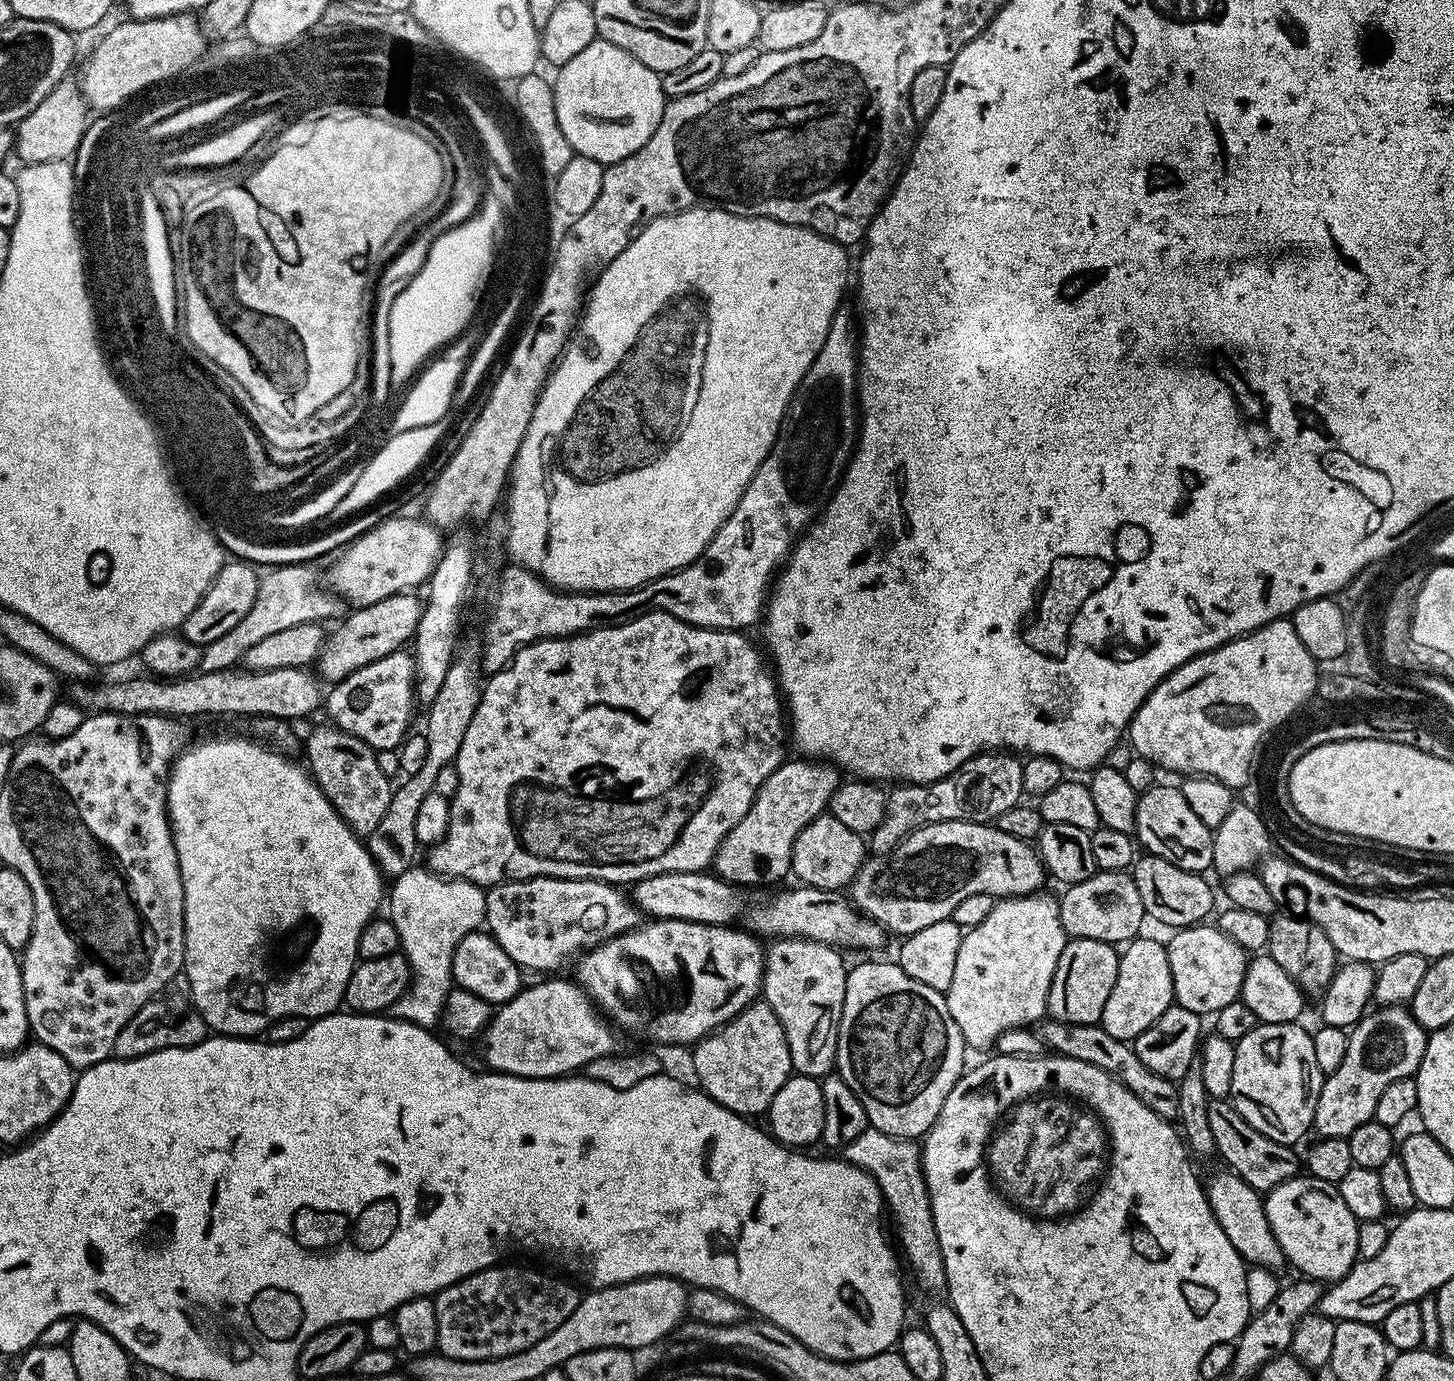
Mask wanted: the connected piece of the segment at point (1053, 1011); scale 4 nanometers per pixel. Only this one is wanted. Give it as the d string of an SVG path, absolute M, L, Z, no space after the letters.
M1072 938L1058 958L1058 970L1054 970L1054 982L1048 995L1047 1015L1067 1024L1099 1024L1106 998L1114 990L1114 978L1118 978L1120 952L1113 945L1094 938Z

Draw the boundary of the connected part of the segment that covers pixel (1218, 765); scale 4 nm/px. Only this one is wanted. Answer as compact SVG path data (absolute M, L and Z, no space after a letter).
M1291 619L1275 620L1258 630L1240 636L1220 648L1187 660L1142 702L1126 733L1133 753L1155 764L1157 769L1181 772L1181 777L1209 776L1234 790L1252 776L1256 747L1283 720L1288 720L1317 691L1318 661L1302 646Z

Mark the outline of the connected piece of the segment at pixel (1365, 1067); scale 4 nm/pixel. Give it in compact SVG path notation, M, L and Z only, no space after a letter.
M1380 1006L1375 1010L1377 1012L1369 1011L1361 1016L1360 1021L1351 1029L1346 1058L1342 1058L1342 1066L1338 1066L1338 1070L1325 1079L1312 1119L1312 1128L1317 1132L1315 1134L1317 1137L1326 1140L1347 1138L1351 1132L1358 1130L1358 1126L1362 1126L1362 1122L1375 1117L1378 1098L1382 1098L1390 1082L1398 1082L1398 1078L1407 1076L1415 1077L1416 1071L1420 1068L1428 1045L1429 1033L1414 1019L1407 1007Z

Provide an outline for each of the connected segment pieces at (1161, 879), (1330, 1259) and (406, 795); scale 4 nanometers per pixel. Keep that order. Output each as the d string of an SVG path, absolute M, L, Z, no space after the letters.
M1144 854L1132 865L1130 875L1134 878L1134 886L1138 886L1145 913L1165 924L1168 930L1191 928L1213 915L1212 888L1201 873L1182 870L1182 866L1166 862L1166 858Z
M1301 1174L1271 1188L1263 1201L1274 1238L1282 1246L1285 1261L1300 1271L1297 1273L1317 1282L1335 1282L1358 1263L1360 1226L1342 1202L1337 1185Z
M468 644L459 649L458 655L453 660L446 672L446 678L443 679L442 686L439 687L438 694L432 705L426 709L428 721L422 728L422 735L426 738L426 762L415 772L401 779L401 784L397 783L392 789L392 797L390 798L390 806L386 809L386 814L379 819L378 826L374 832L366 837L368 852L374 858L374 862L379 866L381 873L385 877L395 878L401 876L406 869L413 867L418 851L416 835L414 834L414 826L418 822L418 809L422 807L422 801L433 791L434 782L438 779L438 773L442 770L442 766L453 763L455 761L458 750L462 750L462 738L466 738L466 730L470 726L470 718L474 718L474 710L478 710L478 702L482 691L482 654L479 647Z

